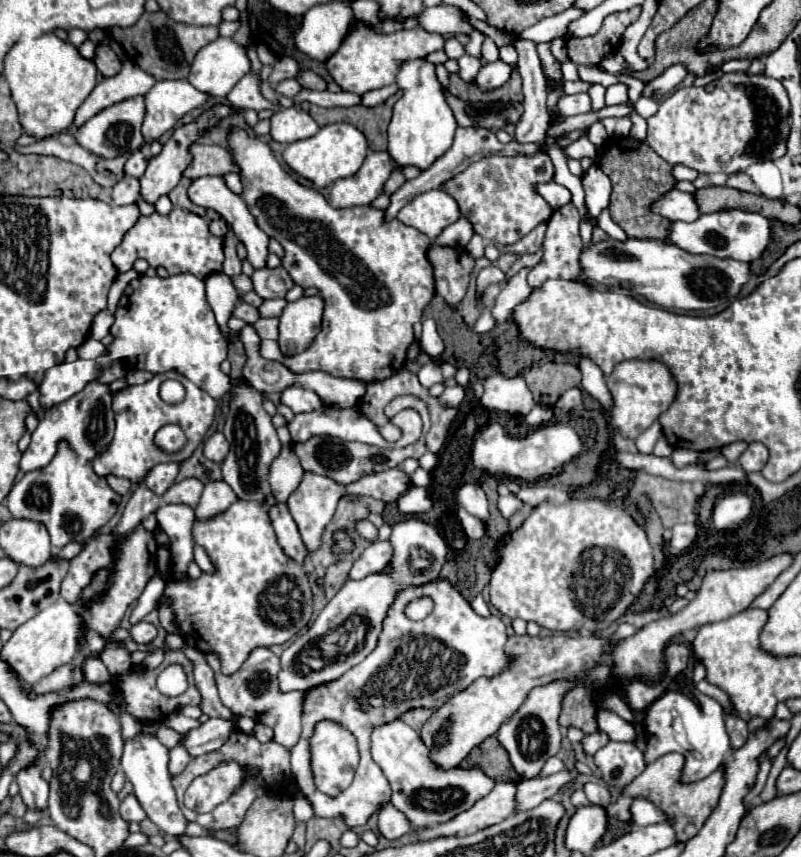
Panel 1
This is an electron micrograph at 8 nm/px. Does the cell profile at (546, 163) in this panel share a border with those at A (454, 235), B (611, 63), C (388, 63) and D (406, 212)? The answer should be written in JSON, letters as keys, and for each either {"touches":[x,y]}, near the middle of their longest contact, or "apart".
{"A":{"touches":[470,223]},"B":"apart","C":"apart","D":{"touches":[453,198]}}

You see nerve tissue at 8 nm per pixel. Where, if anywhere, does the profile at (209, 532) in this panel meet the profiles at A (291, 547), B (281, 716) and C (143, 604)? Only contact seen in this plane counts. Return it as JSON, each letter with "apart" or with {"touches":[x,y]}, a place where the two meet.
{"A":{"touches":[277,541]},"B":{"touches":[241,665]},"C":{"touches":[162,594]}}

